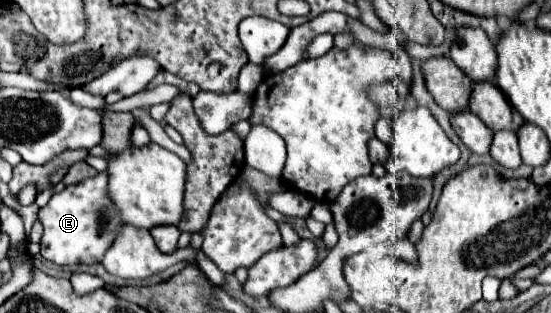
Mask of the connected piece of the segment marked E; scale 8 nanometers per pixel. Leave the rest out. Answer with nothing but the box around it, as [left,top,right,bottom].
[39,173,123,265]

